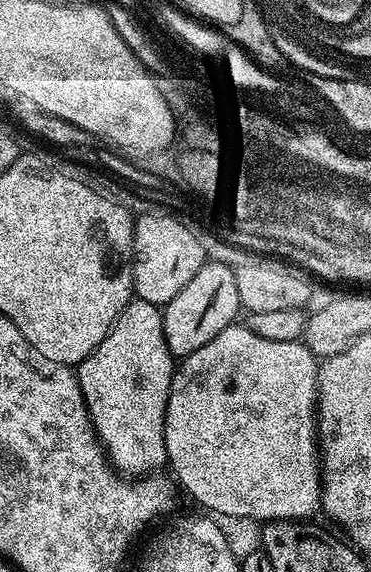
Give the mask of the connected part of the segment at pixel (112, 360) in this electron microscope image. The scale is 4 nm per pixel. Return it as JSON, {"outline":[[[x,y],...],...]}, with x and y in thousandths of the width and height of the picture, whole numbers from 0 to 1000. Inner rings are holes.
{"outline":[[[369,519],[313,554],[302,575],[224,635],[208,636],[205,654],[253,755],[275,773],[275,787],[310,823],[340,834],[391,834],[434,825],[450,815],[442,743],[458,675],[474,647],[472,622],[442,596],[439,538]]]}

